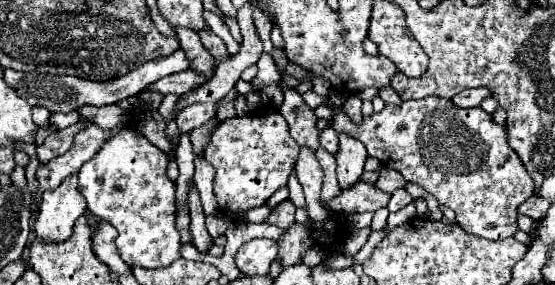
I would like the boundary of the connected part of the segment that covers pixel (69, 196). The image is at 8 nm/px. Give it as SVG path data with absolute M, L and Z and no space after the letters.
M70 176L56 190L44 192L40 214L34 222L36 236L44 242L64 242L72 236L72 228L84 212L84 196L76 190L76 176Z

